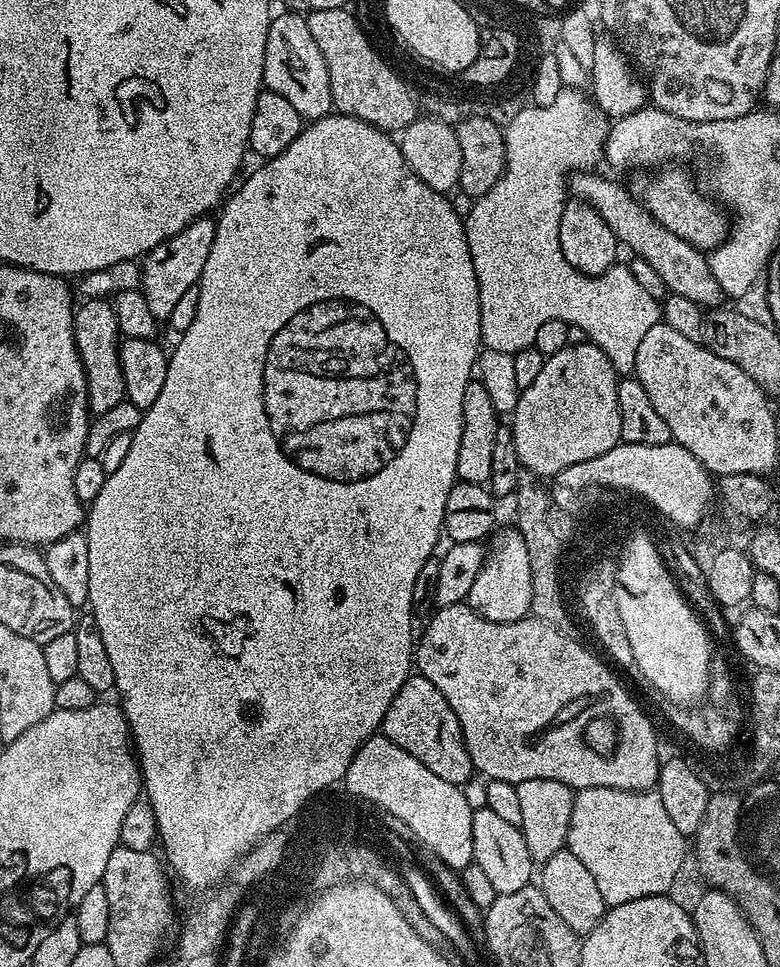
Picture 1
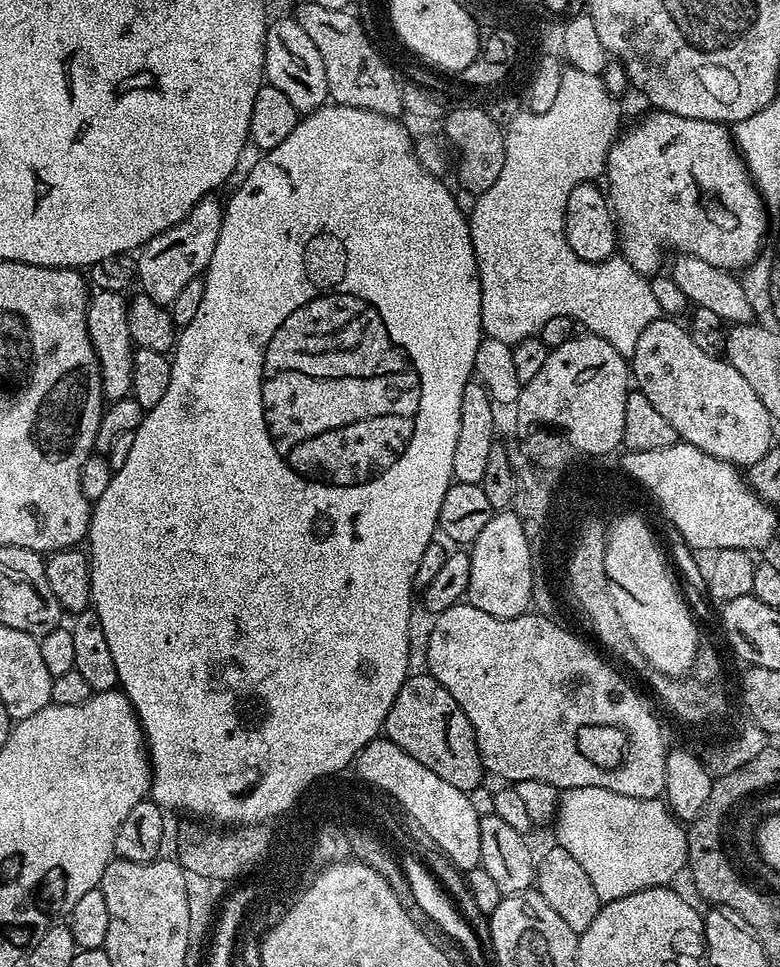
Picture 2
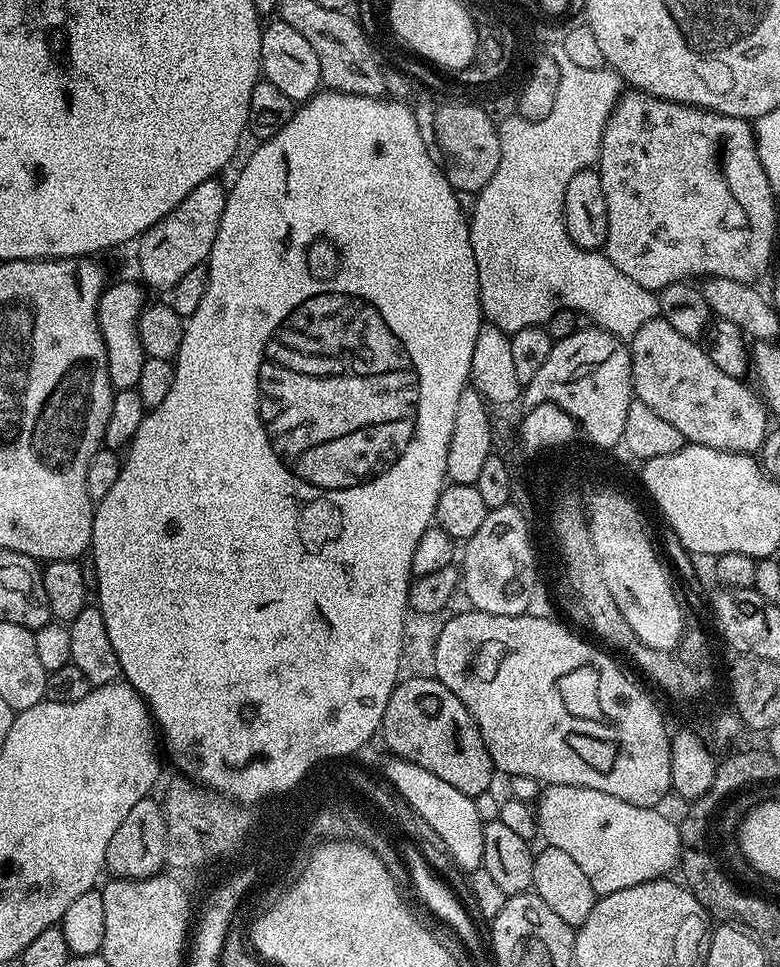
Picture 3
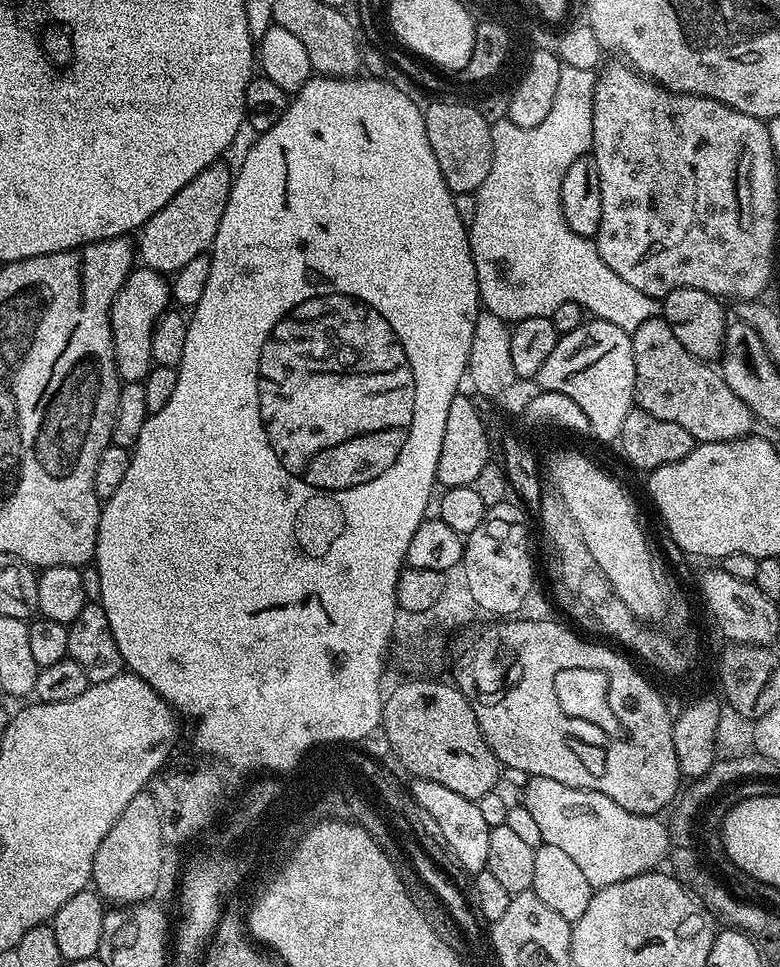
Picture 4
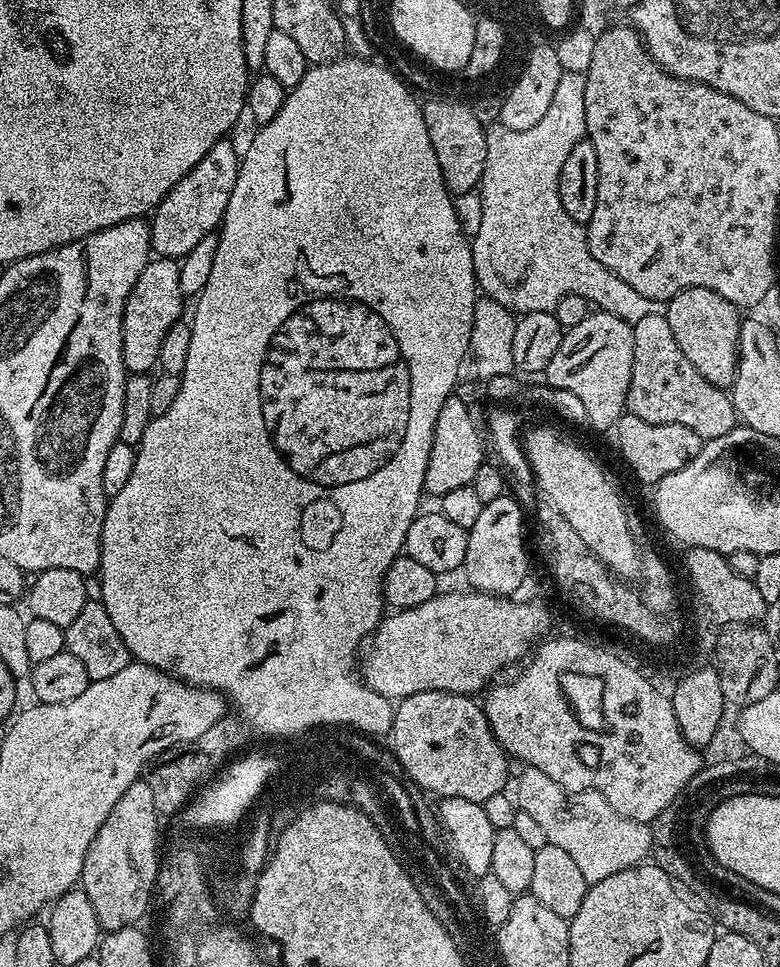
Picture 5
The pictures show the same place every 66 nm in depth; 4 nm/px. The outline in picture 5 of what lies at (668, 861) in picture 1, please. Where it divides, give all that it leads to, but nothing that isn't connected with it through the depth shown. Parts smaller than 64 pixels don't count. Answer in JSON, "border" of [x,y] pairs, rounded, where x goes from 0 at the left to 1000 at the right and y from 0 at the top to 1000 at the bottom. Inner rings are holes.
{"border":[[[676,792],[665,796],[667,804],[659,807],[659,827],[665,839],[681,842],[690,849],[704,873],[726,879],[726,883],[736,887],[754,915],[772,912],[772,908],[782,908],[782,904],[812,898],[835,882],[832,853],[797,846],[797,842],[792,842],[792,838],[787,838],[787,834],[782,834],[772,821],[762,818],[731,820],[715,813],[710,805],[700,805],[695,796]]]}

